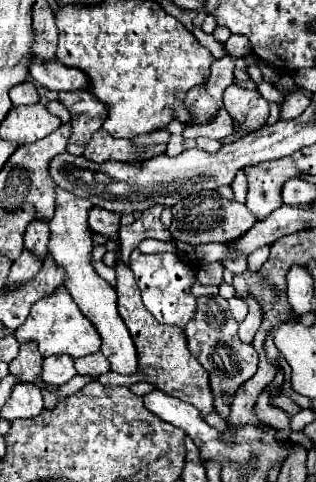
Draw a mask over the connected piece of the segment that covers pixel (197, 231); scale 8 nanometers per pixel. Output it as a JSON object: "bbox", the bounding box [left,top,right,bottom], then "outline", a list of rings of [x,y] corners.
{"bbox":[169,191,255,245],"outline":[[[199,191],[183,197],[173,207],[173,223],[169,227],[169,233],[173,241],[183,241],[189,245],[197,243],[211,243],[211,241],[231,241],[241,237],[245,229],[251,229],[255,223],[255,217],[249,213],[249,209],[239,201],[229,201],[219,197],[217,191]]]}

